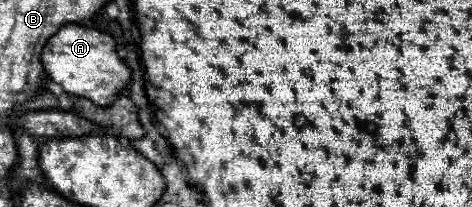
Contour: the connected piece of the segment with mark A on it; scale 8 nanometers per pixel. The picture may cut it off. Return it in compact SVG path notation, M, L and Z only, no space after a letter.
M80 24L62 26L60 32L52 36L44 46L42 62L48 76L68 94L88 98L96 106L110 106L116 100L118 92L122 92L132 80L132 70L118 56L114 38L106 32L92 30Z

